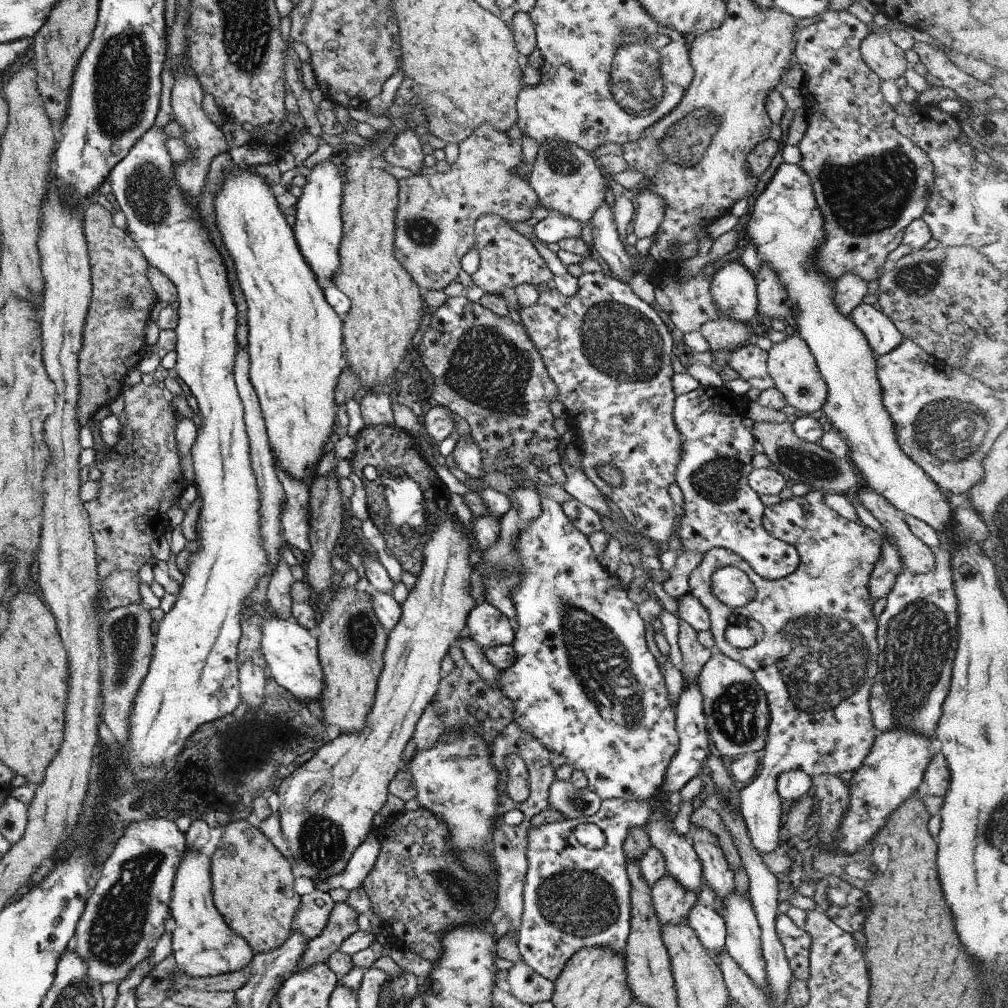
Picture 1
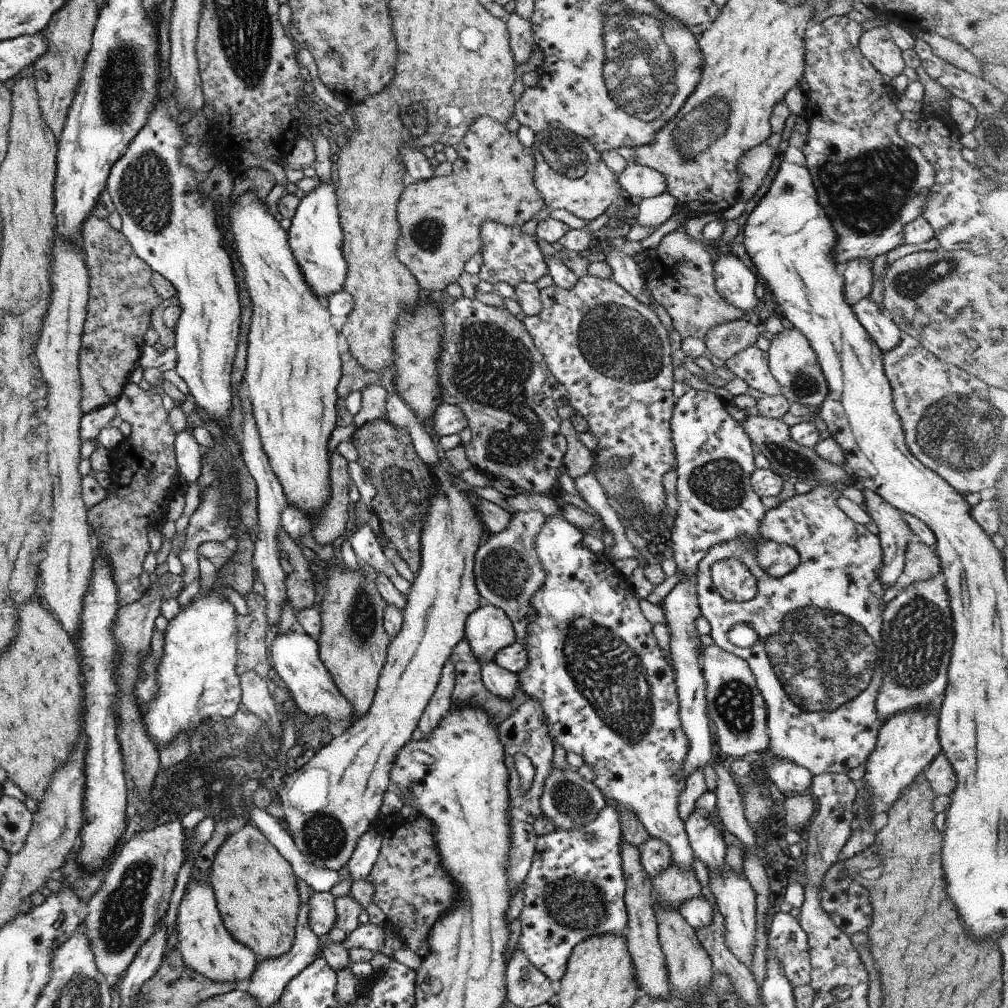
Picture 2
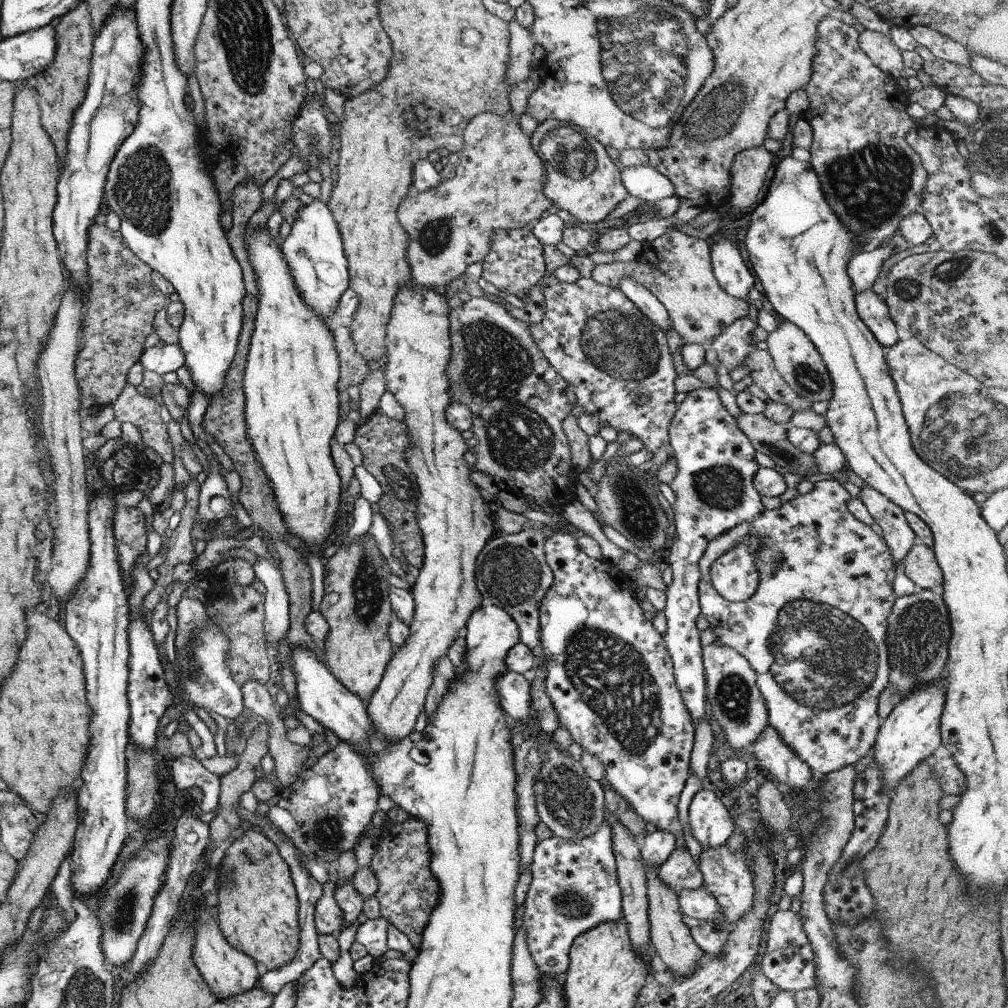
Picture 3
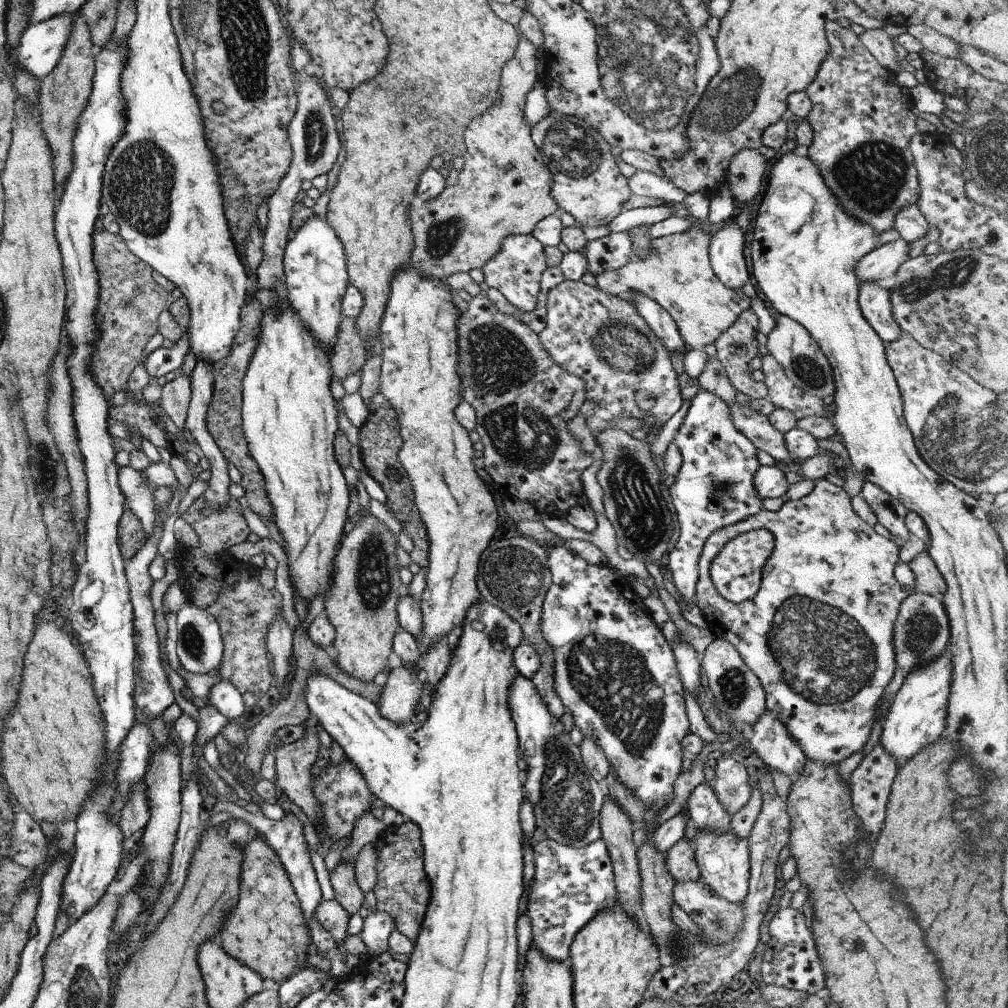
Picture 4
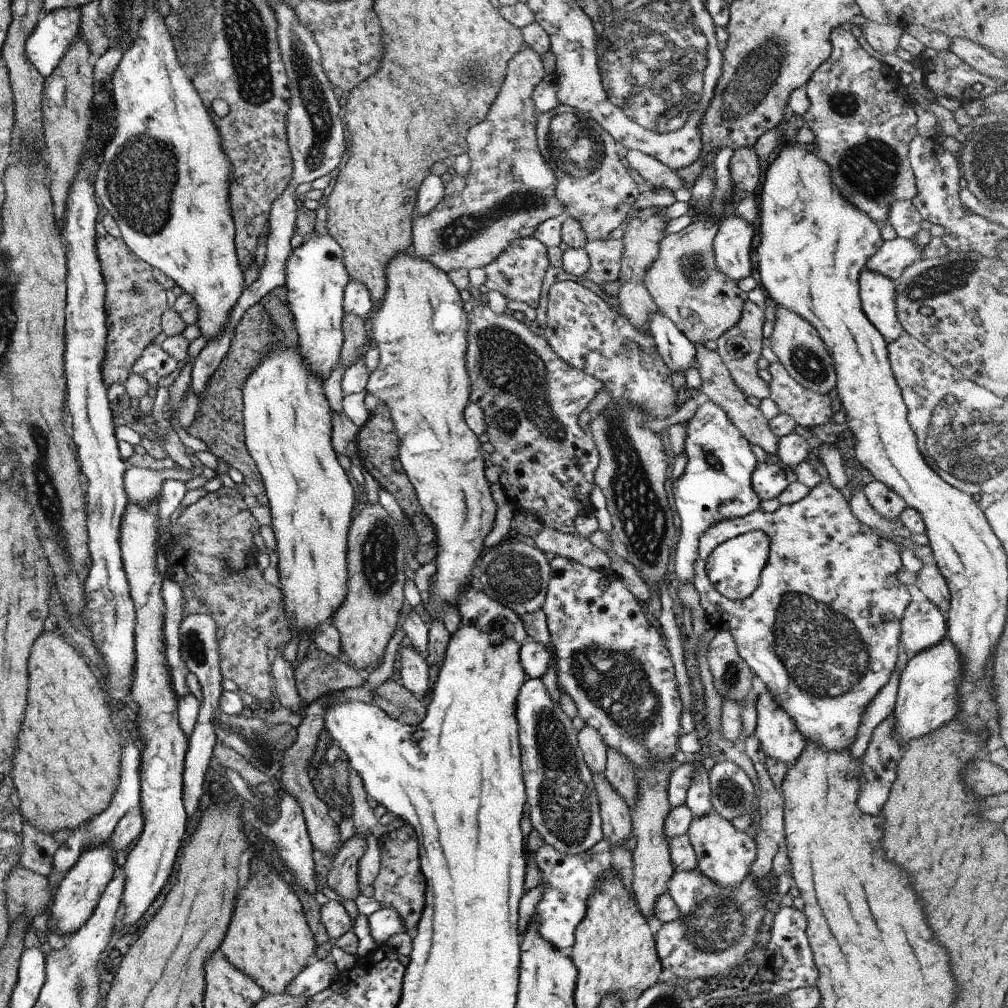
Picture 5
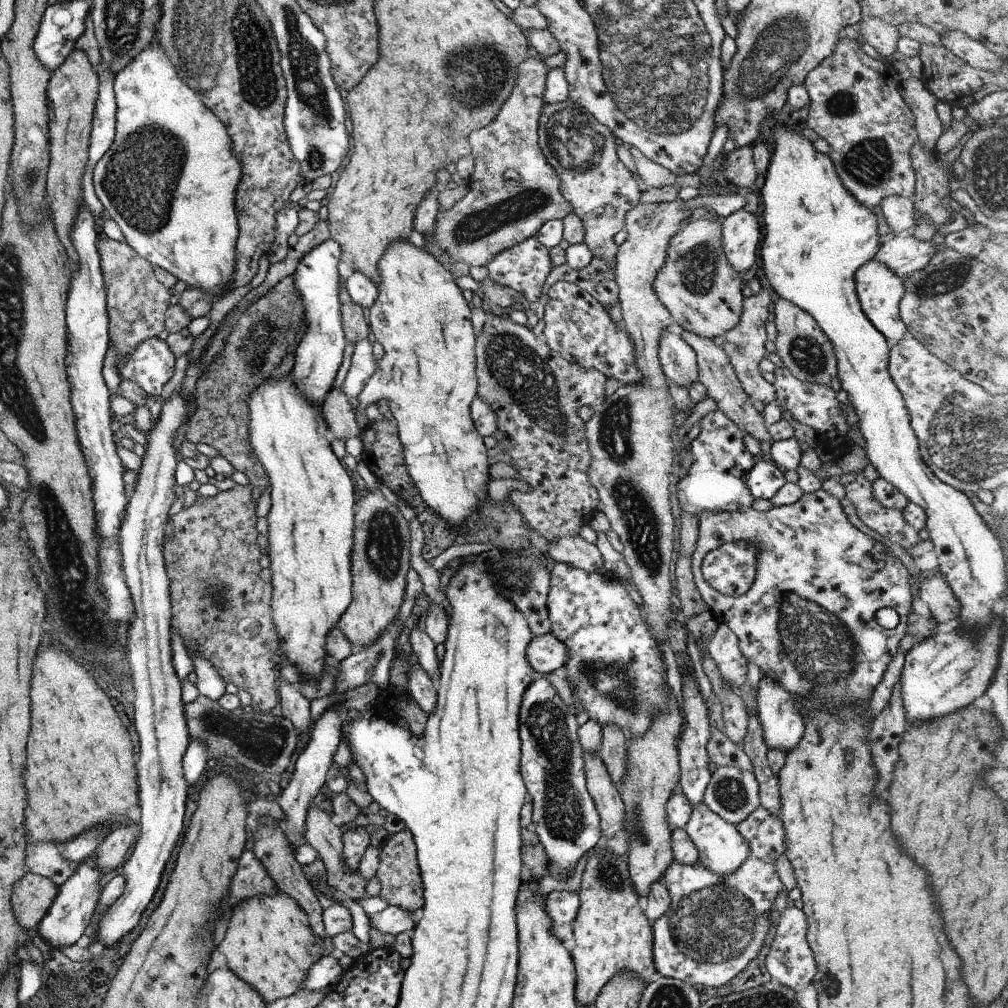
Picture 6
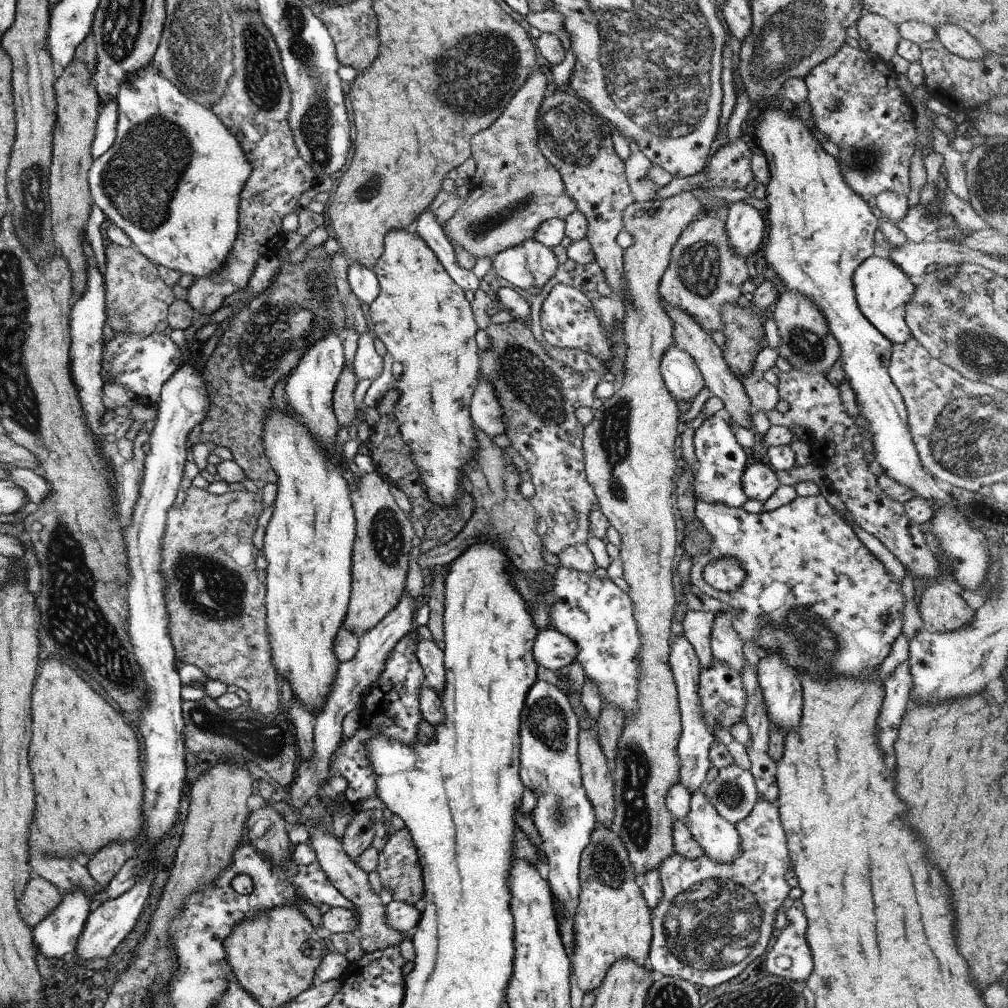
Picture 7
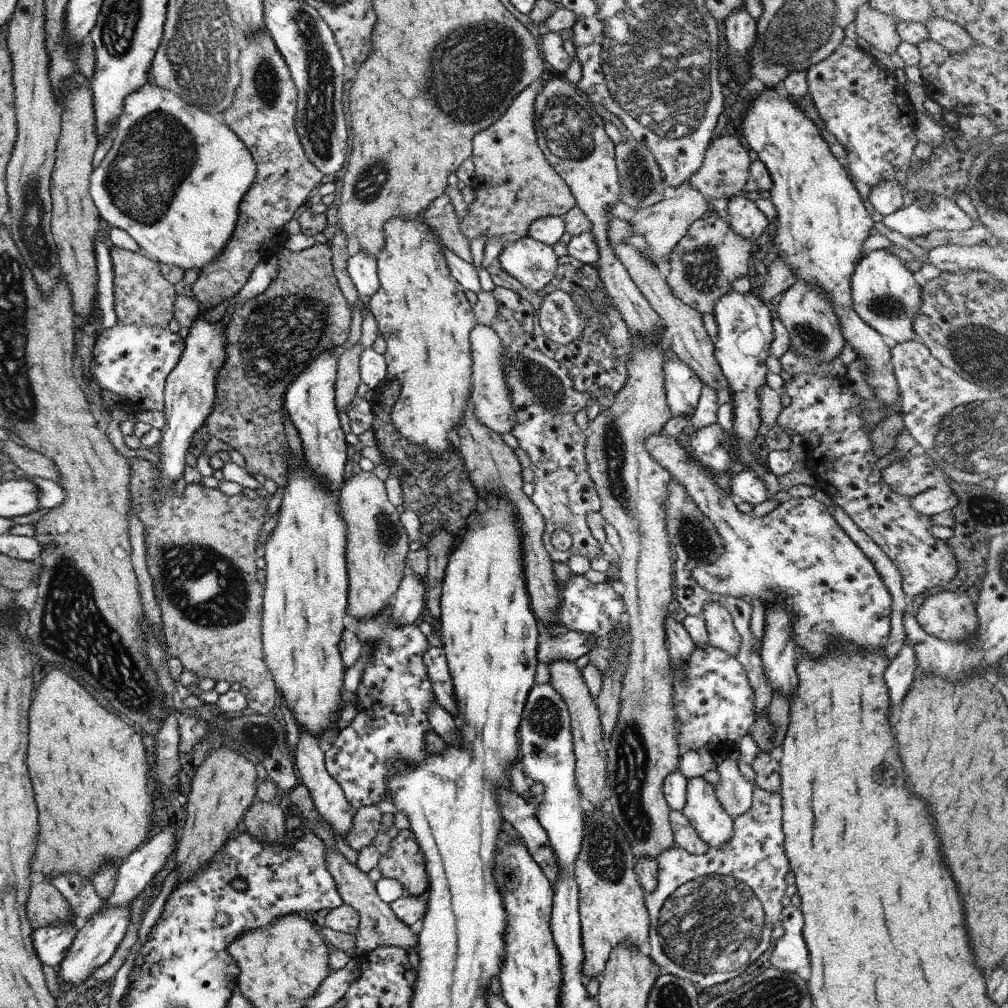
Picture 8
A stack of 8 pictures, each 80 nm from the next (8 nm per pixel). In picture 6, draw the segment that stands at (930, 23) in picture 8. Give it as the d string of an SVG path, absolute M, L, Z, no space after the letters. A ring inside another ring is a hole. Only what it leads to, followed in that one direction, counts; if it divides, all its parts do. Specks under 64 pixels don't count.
M955 29L942 32L940 34L940 43L951 54L965 61L969 66L978 69L996 72L997 69L1003 68L1003 64L1005 64L1003 60L988 48L985 48L983 44Z

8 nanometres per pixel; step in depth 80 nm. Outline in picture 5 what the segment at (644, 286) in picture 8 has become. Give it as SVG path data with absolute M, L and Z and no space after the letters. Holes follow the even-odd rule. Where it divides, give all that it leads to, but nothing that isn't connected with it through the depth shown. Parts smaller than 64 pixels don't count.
M699 343L694 344L694 349L694 362L696 363L701 379L701 386L698 389L701 397L714 402L719 408L722 408L727 418L733 423L733 426L739 430L748 443L759 446L759 448L767 454L775 455L778 438L769 428L768 420L763 417L758 408L747 403L747 400L745 400L746 396L734 383L730 372L727 370L719 354L717 354L717 351L715 349L709 350Z

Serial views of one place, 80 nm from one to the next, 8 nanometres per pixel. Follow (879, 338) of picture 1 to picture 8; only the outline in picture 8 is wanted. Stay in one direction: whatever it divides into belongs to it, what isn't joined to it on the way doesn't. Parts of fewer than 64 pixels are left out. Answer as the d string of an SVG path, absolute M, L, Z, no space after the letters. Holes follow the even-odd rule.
M886 249L865 253L855 264L849 279L852 309L855 314L880 336L889 336L897 343L916 339L913 319L919 315L922 288L898 255Z

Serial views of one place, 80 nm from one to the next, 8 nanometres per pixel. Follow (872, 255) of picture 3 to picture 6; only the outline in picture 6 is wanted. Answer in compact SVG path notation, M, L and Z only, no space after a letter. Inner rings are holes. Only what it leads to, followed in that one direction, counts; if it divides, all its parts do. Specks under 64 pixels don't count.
M890 236L878 247L874 256L876 261L888 266L899 278L904 279L921 270L933 254L942 252L946 246L934 241L920 241L914 237Z

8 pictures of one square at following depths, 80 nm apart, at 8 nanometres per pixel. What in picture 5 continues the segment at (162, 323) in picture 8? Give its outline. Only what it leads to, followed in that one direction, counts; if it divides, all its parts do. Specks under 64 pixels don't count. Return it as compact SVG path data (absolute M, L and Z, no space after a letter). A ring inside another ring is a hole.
M110 234L95 239L97 260L104 282L104 311L106 326L105 352L101 363L101 376L106 388L113 383L122 384L131 374L132 364L140 357L145 346L162 331L161 315L167 309L165 289L151 275L151 268L137 258L120 237Z

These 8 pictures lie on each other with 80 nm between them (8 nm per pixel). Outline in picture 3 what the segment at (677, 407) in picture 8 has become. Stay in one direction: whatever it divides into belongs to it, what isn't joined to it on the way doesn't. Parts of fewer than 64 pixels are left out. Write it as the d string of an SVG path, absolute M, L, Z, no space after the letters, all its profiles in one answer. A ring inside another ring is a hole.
M623 276L619 278L617 289L630 301L637 310L641 310L649 322L653 322L663 333L671 328L671 322L667 318L665 308L657 301L657 298L646 290L636 278Z

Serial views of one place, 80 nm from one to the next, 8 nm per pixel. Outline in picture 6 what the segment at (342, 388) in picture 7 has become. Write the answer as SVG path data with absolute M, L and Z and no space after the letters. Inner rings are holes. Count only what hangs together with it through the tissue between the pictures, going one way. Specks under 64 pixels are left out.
M341 386L329 390L321 406L322 416L326 422L331 438L349 440L359 436L355 413L348 401L349 397L342 391Z

